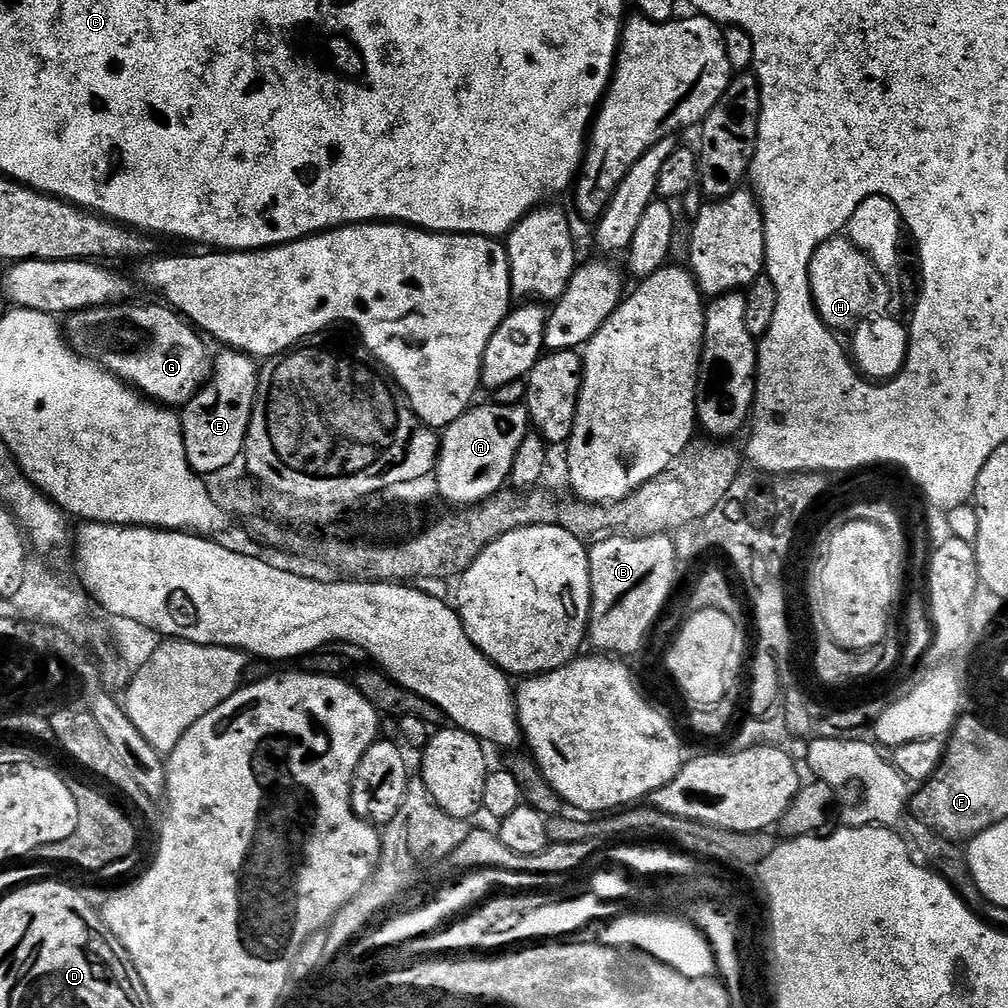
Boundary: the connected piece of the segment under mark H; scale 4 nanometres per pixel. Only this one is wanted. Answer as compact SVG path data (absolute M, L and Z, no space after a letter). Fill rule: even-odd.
M844 234L833 236L825 244L818 246L816 253L809 255L809 264L805 267L803 278L808 281L808 302L817 313L820 328L833 336L834 341L840 339L840 328L856 328L862 320L888 320L894 315L894 309L891 308L892 292L888 289L889 277L880 273L871 258Z

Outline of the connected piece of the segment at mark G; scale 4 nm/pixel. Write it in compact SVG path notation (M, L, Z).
M160 302L136 303L107 304L71 313L63 321L62 331L75 352L96 361L100 367L132 385L149 400L165 406L183 406L194 398L198 389L209 383L214 363L213 353L208 353L208 348L204 345L205 337L189 321L183 319L179 312Z

